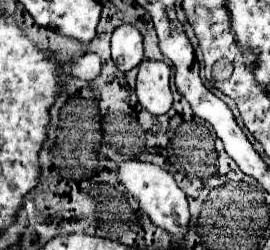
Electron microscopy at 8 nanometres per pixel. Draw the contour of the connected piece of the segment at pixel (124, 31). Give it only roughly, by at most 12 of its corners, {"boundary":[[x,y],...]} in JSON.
{"boundary":[[133,25],[111,37],[111,55],[121,71],[143,61],[143,37]]}

